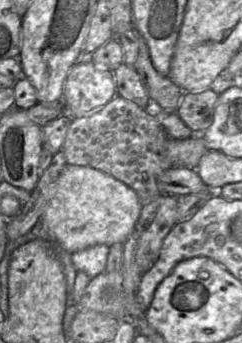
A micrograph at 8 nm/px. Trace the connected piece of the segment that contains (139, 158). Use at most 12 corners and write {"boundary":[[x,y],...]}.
{"boundary":[[116,95],[71,119],[67,164],[123,182],[144,206],[172,168],[152,108]]}

